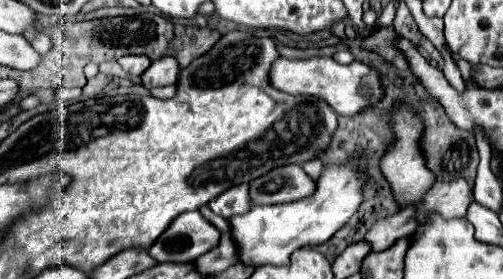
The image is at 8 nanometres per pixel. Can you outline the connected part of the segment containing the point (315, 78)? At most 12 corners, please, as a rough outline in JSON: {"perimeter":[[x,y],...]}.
{"perimeter":[[329,56],[279,58],[271,84],[353,118],[383,98],[379,72]]}

